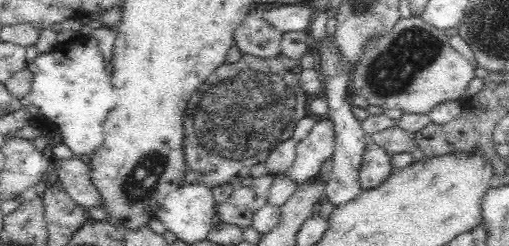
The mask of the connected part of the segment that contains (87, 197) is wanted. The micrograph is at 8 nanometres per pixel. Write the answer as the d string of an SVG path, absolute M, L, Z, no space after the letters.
M80 157L61 159L58 168L58 180L66 193L83 208L102 207L103 197L93 184L91 166Z

